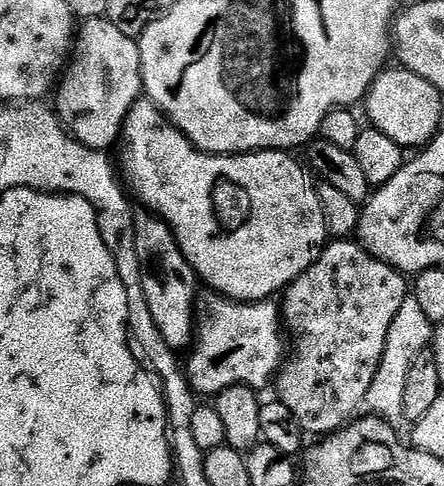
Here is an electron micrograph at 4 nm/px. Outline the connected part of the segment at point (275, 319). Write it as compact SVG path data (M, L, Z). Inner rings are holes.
M206 293L195 299L195 340L186 355L187 362L185 358L187 385L199 396L214 396L234 386L250 386L263 392L276 381L285 361L280 307L271 300L234 302L223 294Z

